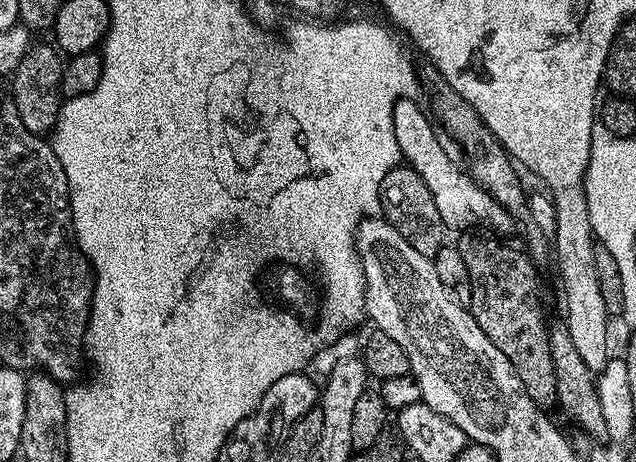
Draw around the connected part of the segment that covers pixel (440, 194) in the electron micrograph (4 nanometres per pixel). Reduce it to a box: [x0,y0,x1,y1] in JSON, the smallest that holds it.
[394,97,514,233]

